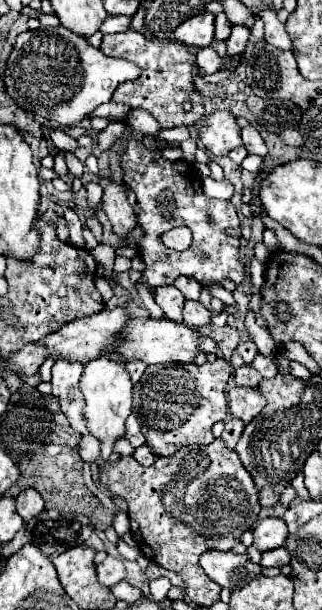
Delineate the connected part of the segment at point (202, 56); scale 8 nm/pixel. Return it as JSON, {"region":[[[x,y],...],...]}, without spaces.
{"region":[[[213,46],[207,48],[199,48],[197,50],[197,66],[205,72],[205,74],[215,74],[221,68],[223,58],[215,52]]]}

